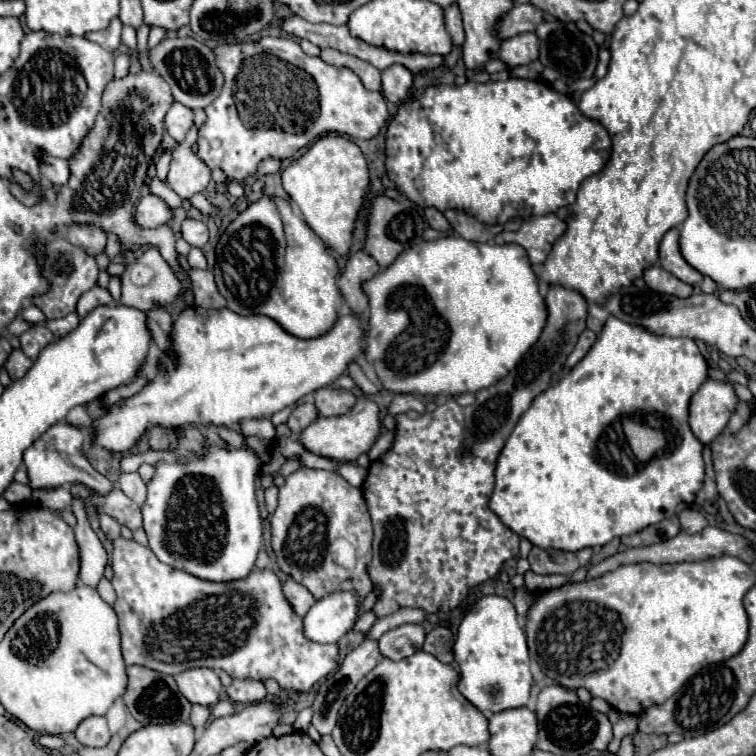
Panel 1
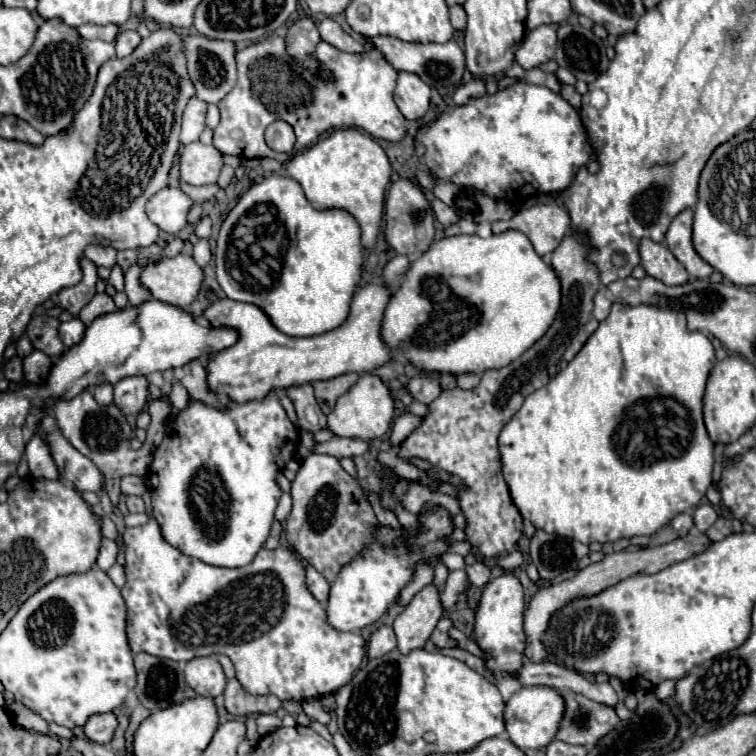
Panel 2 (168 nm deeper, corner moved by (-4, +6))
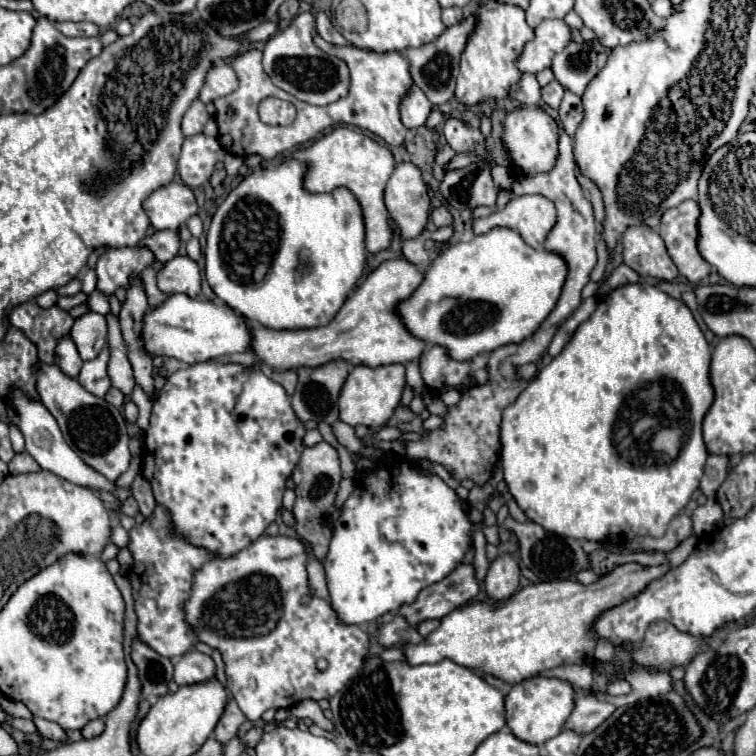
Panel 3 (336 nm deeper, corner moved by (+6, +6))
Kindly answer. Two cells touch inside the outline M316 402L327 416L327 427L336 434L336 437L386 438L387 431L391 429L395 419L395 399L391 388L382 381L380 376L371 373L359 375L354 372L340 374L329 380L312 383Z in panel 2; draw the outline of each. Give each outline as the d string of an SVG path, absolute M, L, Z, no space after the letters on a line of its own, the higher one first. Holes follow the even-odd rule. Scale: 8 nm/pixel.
M349 372L340 374L329 380L322 380L312 383L316 402L325 416L330 415L334 411L338 398L342 396L353 384L358 381L359 374Z
M371 373L359 375L348 392L338 398L334 411L327 416L327 427L336 434L336 437L363 438L386 438L387 431L391 429L395 419L395 399L392 397L391 388L382 381L380 376Z

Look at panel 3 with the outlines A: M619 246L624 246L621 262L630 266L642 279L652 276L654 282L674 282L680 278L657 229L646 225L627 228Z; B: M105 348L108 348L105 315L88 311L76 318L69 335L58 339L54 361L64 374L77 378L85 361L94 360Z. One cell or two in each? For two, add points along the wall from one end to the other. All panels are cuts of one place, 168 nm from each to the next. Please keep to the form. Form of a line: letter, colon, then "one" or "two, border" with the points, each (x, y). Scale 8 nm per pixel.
A: one
B: two, border (69, 335), (79, 356), (84, 361)

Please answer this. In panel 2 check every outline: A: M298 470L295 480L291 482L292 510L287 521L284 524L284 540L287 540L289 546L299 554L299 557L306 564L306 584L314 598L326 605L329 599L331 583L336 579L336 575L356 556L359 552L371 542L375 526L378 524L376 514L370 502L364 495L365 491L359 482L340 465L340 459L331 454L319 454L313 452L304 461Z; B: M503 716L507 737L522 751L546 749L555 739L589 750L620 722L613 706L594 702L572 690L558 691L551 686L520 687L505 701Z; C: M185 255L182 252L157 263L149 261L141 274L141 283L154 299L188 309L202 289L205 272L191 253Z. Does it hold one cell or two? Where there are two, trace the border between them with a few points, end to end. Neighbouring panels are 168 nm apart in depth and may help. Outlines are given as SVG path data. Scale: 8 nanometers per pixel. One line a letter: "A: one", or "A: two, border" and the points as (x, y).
A: two, border (308, 563), (315, 567), (330, 583)
B: two, border (561, 691), (565, 709), (559, 728), (555, 733), (555, 738)
C: one

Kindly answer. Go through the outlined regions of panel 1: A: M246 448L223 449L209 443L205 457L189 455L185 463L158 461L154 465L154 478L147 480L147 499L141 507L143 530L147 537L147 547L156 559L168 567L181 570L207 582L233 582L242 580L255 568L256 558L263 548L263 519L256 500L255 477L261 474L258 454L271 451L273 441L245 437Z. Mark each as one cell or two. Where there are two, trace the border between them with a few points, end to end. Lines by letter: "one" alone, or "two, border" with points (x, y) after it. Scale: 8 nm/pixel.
A: one

